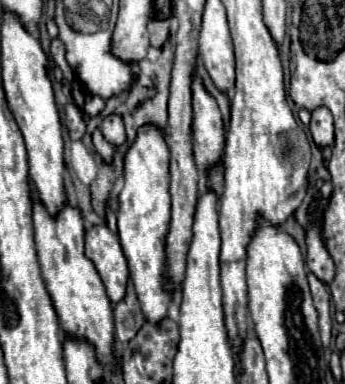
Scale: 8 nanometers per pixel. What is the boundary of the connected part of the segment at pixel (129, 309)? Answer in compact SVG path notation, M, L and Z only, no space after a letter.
M127 285L127 295L115 305L115 335L119 341L131 341L137 335L137 329L145 323L133 285Z

